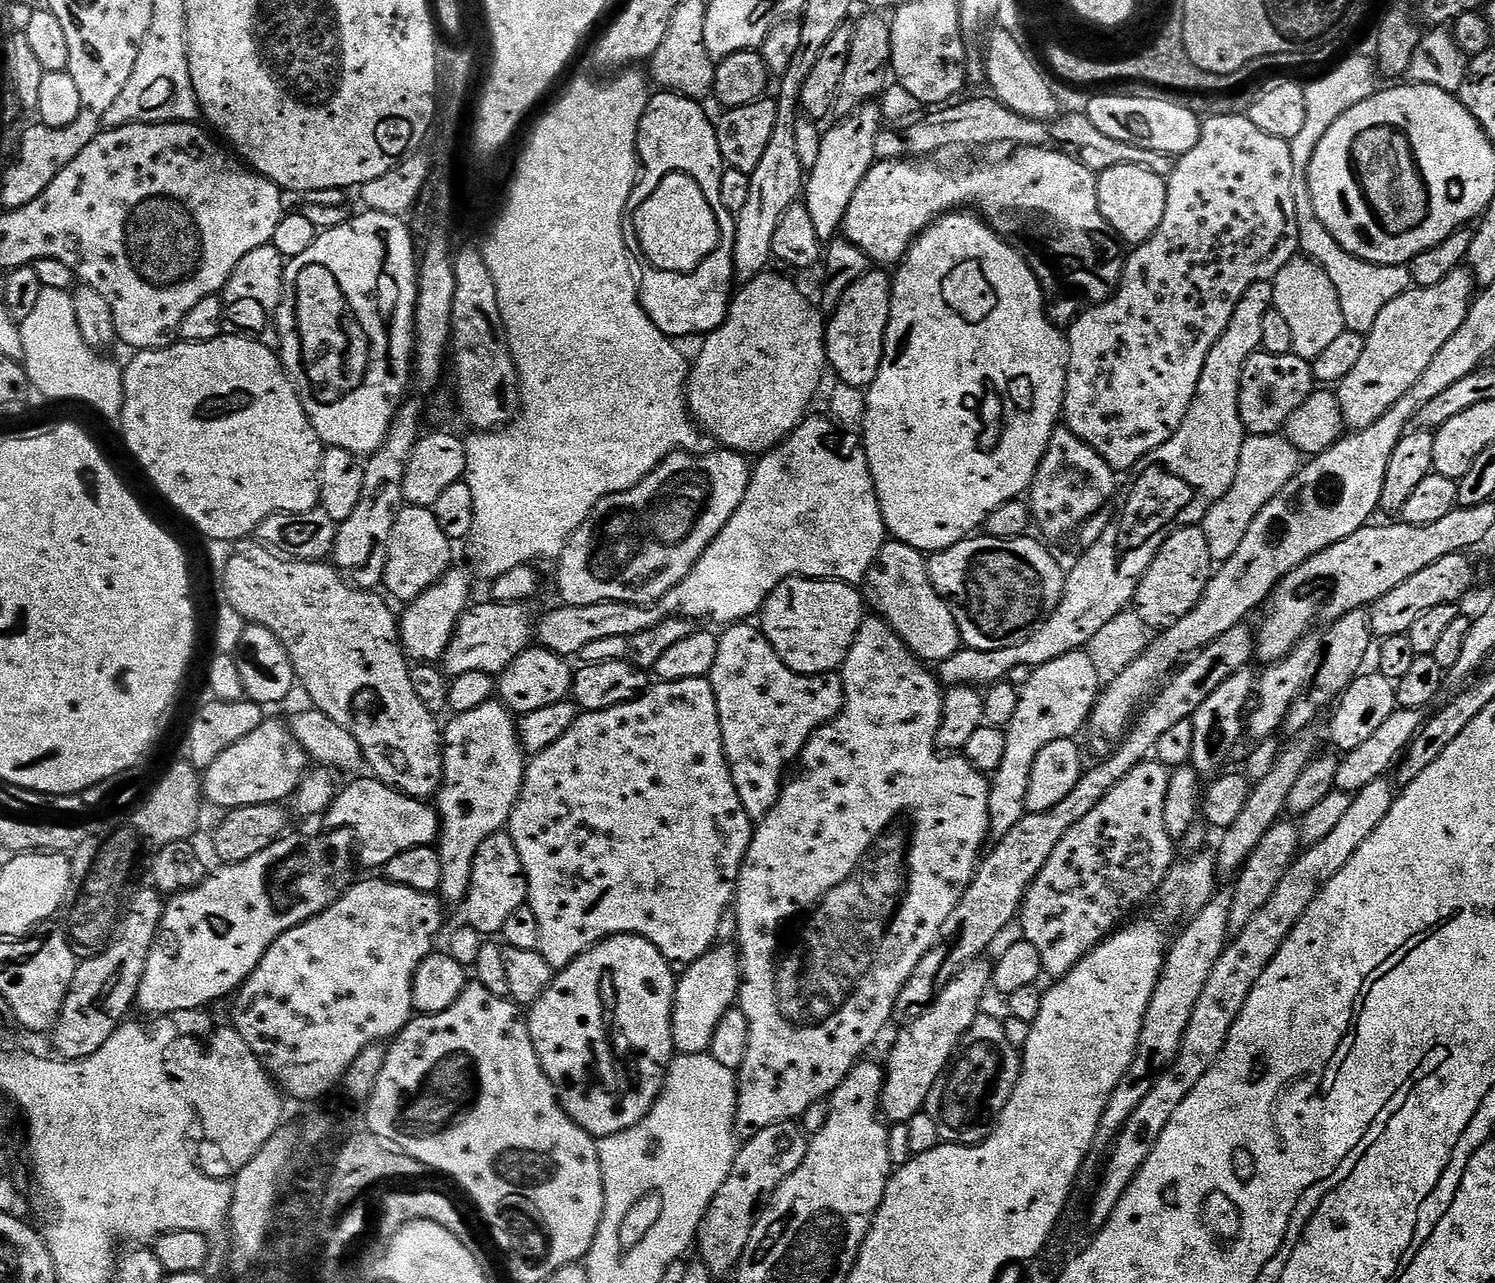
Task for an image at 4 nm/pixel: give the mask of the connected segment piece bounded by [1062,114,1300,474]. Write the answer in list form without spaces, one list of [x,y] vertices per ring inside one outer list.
[[[1246,114],[1240,116],[1212,116],[1200,125],[1198,146],[1176,160],[1174,170],[1166,178],[1168,193],[1166,194],[1166,214],[1162,214],[1162,226],[1144,244],[1137,244],[1127,253],[1124,272],[1120,275],[1120,284],[1112,297],[1104,304],[1093,304],[1084,309],[1067,329],[1068,337],[1068,373],[1066,374],[1066,390],[1064,391],[1063,423],[1070,431],[1082,438],[1111,468],[1124,474],[1132,469],[1138,461],[1146,458],[1158,446],[1162,446],[1182,426],[1182,418],[1186,418],[1186,410],[1190,410],[1190,402],[1198,390],[1198,378],[1202,378],[1202,366],[1206,366],[1206,354],[1222,338],[1226,326],[1230,326],[1230,318],[1234,318],[1234,310],[1238,302],[1242,302],[1242,294],[1250,290],[1258,282],[1273,281],[1278,270],[1291,260],[1297,259],[1300,252],[1298,238],[1298,214],[1294,214],[1294,164],[1290,158],[1290,146],[1287,140],[1274,138],[1274,134],[1266,134],[1266,130],[1258,130],[1254,122]]]

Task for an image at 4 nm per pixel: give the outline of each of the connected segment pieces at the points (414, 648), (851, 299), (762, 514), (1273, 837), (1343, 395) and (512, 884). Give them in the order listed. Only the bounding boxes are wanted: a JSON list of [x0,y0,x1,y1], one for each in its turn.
[[399,566,474,662],[826,270,892,389],[534,415,886,658],[1228,818,1302,933],[1335,266,1474,430],[462,830,528,938]]

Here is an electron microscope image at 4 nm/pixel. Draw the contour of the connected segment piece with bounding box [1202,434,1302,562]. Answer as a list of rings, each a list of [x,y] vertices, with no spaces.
[[[1245,435],[1242,454],[1238,458],[1238,474],[1234,474],[1234,486],[1226,490],[1224,497],[1204,515],[1202,527],[1206,534],[1206,546],[1210,546],[1213,561],[1223,562],[1238,550],[1242,538],[1246,538],[1246,530],[1250,530],[1250,522],[1258,518],[1262,506],[1296,477],[1302,467],[1302,457],[1283,435],[1250,436]]]

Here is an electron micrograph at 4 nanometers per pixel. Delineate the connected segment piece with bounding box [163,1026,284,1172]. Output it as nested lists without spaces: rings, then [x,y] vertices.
[[[227,1027],[215,1032],[208,1047],[196,1037],[182,1034],[174,1042],[170,1042],[169,1046],[166,1046],[163,1054],[163,1066],[174,1088],[193,1107],[200,1128],[202,1124],[207,1138],[219,1148],[221,1162],[230,1167],[231,1171],[237,1172],[283,1125],[284,1104],[282,1098],[284,1099],[284,1096],[276,1082],[261,1066],[261,1062],[253,1050],[246,1044],[246,1040],[238,1034],[235,1027]]]

